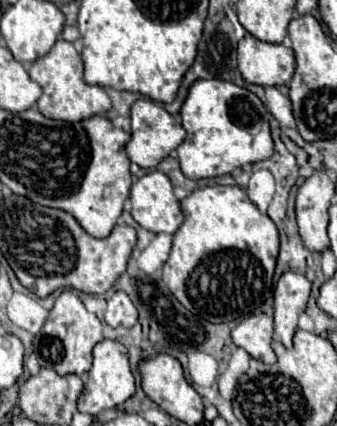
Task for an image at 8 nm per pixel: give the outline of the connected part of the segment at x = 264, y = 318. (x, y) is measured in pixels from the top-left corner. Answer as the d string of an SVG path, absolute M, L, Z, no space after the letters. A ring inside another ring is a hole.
M255 313L247 319L243 319L233 331L233 343L241 349L245 349L253 359L259 359L267 365L275 363L277 357L271 349L273 341L273 317L265 313Z

